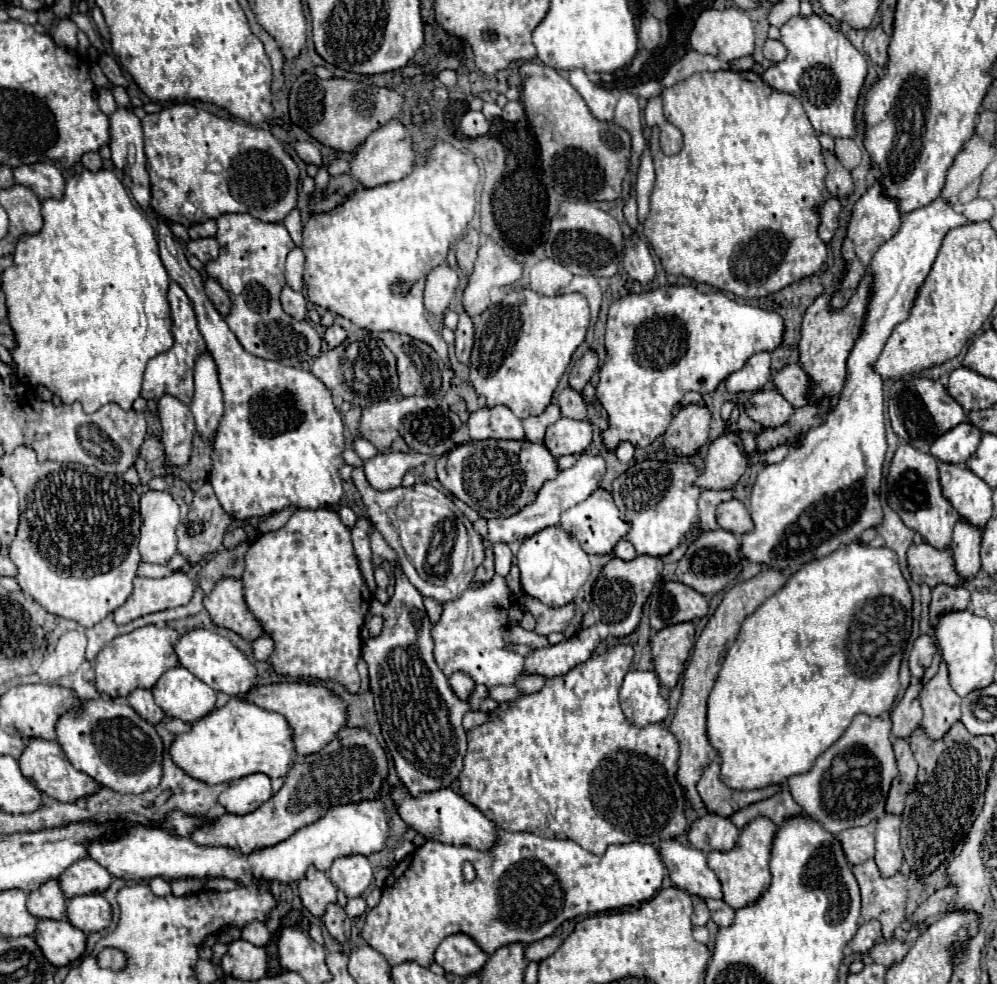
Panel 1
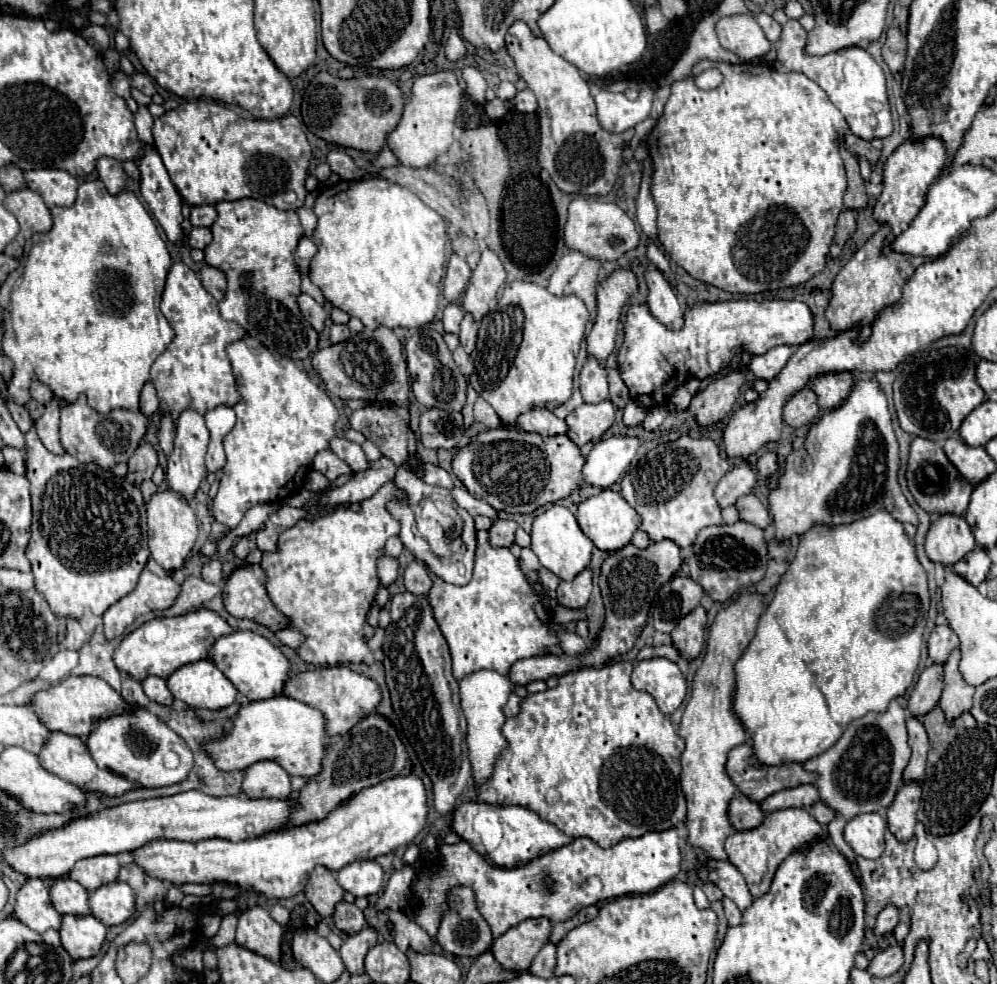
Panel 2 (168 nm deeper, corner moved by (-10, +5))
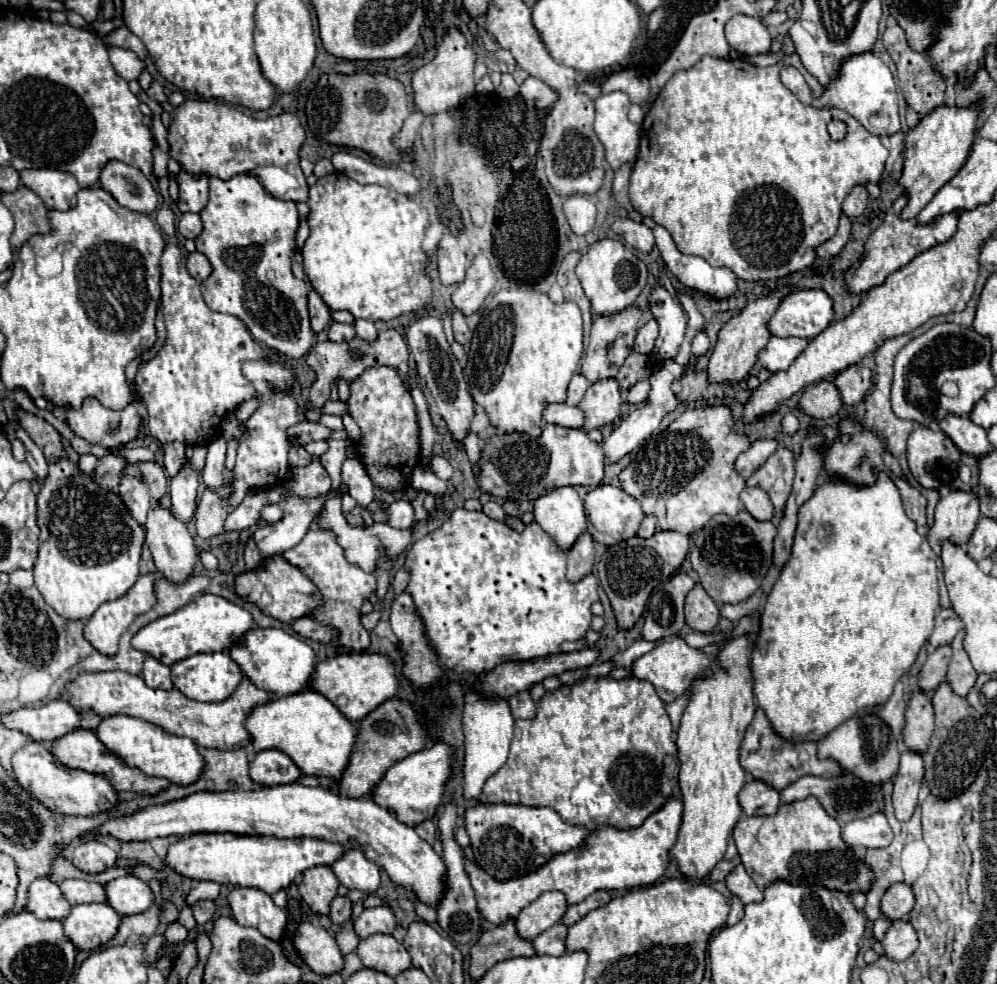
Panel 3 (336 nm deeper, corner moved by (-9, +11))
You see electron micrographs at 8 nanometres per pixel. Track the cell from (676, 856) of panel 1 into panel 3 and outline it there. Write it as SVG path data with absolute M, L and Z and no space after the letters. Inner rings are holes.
M739 863L733 873L725 879L725 885L727 889L737 895L745 905L747 903L753 903L753 901L761 901L763 899L763 893L757 889L757 885L753 883L753 879L747 875L745 867Z

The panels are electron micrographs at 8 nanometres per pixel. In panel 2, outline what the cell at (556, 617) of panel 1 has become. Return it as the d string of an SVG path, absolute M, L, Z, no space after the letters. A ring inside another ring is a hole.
M586 567L572 581L560 583L558 603L564 607L584 607L590 593L592 593L592 567Z

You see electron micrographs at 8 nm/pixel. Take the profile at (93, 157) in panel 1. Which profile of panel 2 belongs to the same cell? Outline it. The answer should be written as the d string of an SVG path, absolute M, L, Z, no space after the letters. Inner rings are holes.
M102 157L96 165L96 171L98 171L98 177L102 179L102 183L106 185L106 189L112 193L112 195L118 195L120 191L128 189L128 181L126 181L126 173L122 169L122 165L116 161L116 159L110 159L110 157Z

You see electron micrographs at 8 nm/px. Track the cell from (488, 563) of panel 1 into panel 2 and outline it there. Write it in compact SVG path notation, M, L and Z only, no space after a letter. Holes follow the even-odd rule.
M498 519L490 527L490 543L494 547L510 547L514 543L514 533L518 529L518 523L512 519Z

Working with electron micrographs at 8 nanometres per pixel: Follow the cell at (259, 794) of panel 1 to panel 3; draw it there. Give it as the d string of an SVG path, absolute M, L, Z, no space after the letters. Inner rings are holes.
M267 749L259 751L257 757L251 761L249 775L253 783L259 785L283 785L283 783L295 783L301 771L283 751Z

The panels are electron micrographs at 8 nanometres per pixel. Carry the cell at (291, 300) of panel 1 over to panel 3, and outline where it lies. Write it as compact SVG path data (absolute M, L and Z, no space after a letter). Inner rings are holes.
M309 293L309 317L311 317L311 329L315 333L321 333L331 323L331 309L323 303L319 293Z

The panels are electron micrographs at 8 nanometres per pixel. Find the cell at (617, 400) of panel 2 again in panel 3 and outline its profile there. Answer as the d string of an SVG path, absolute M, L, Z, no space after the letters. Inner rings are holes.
M631 351L629 357L625 359L623 367L619 369L617 373L617 383L619 383L619 389L621 391L627 391L629 387L633 387L637 381L645 379L651 375L651 367L647 365L649 363L649 357L647 355L641 355L637 351Z

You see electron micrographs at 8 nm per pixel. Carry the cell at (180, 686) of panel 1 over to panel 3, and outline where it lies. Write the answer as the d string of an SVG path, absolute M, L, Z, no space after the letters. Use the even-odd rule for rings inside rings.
M217 651L217 653L199 653L193 657L187 657L183 661L177 661L171 665L171 681L173 685L187 695L189 699L195 701L209 701L209 703L217 703L217 701L225 701L225 697L231 697L231 693L235 691L235 687L239 685L239 681L243 679L237 663L229 657L227 651Z

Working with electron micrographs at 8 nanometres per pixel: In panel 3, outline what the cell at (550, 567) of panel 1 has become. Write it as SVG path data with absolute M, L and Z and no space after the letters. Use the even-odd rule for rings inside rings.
M559 487L539 497L533 509L535 521L557 541L557 547L567 553L581 533L587 531L583 501L573 487Z

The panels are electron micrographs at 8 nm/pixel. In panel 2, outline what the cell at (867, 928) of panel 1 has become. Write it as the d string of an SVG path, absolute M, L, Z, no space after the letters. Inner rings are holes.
M886 905L878 919L876 919L876 927L874 927L874 933L876 935L888 935L896 925L898 925L898 919L900 919L900 909L896 905Z

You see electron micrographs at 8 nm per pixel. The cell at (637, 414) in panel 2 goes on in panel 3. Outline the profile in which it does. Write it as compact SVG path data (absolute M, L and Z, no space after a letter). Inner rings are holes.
M643 379L643 381L639 381L637 385L633 385L633 387L629 389L627 403L639 405L639 403L643 403L647 397L649 397L649 379Z

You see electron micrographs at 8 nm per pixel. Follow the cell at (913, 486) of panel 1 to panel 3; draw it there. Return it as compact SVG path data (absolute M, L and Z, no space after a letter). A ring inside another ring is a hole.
M919 427L911 431L907 439L907 461L909 469L915 477L915 481L925 487L925 489L941 489L941 479L943 479L943 489L953 491L953 489L975 489L977 487L977 459L963 455L953 441L941 433L939 429L929 429L929 427ZM963 469L969 469L969 475L963 475Z

